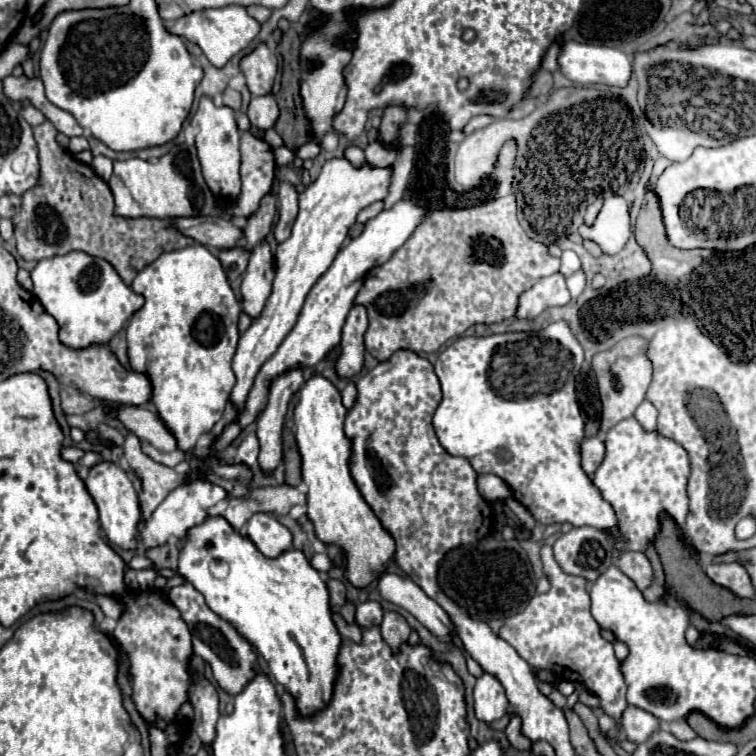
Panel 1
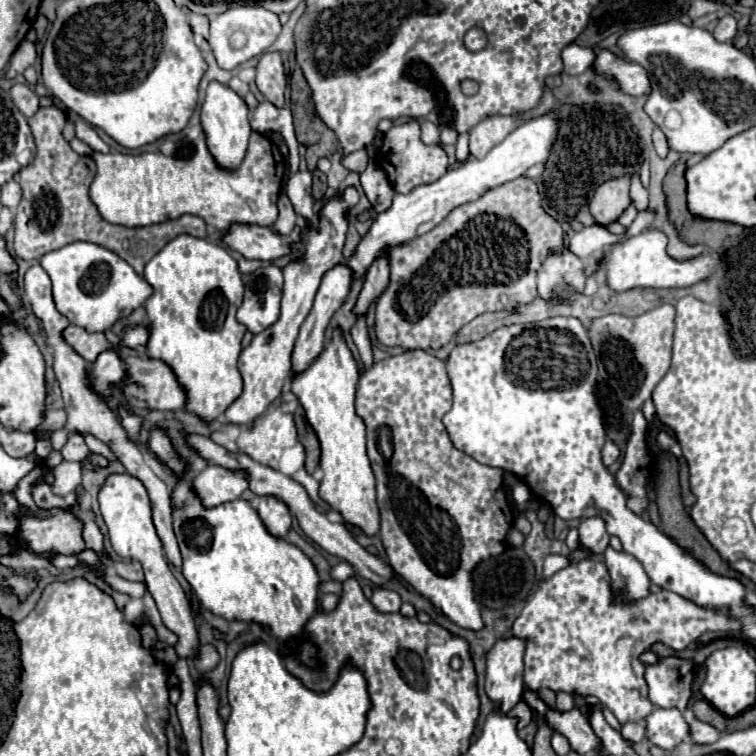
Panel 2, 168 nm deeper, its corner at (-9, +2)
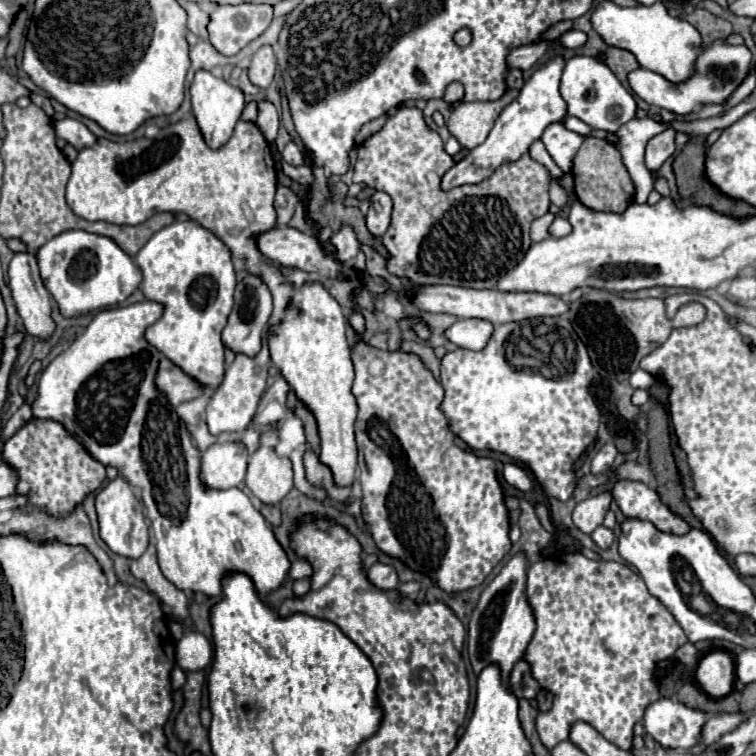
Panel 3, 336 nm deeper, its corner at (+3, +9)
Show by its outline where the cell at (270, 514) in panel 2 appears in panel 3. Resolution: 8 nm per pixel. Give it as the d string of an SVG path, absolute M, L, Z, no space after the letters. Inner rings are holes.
M274 432L262 434L260 448L250 456L248 474L244 480L254 498L268 506L280 504L280 500L292 490L290 460L276 456L276 444L278 436Z

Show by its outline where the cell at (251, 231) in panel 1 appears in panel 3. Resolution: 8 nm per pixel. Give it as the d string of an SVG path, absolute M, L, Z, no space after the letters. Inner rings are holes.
M280 186L280 188L276 190L276 200L274 200L274 208L276 208L276 214L278 214L276 226L286 226L286 224L288 224L288 220L290 220L292 214L294 214L296 202L298 202L298 198L290 192L290 188Z

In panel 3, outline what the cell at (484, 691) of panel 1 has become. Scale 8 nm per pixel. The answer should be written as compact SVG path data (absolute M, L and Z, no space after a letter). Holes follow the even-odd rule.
M516 554L502 572L484 588L478 598L478 604L472 612L468 626L468 654L474 674L478 676L486 666L496 664L502 672L502 680L508 680L510 670L518 660L522 660L528 642L536 630L536 622L532 618L532 608L524 598L524 582L526 582L526 556Z

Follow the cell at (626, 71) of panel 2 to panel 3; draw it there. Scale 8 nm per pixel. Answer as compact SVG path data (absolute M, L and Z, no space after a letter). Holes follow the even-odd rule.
M718 40L700 54L696 62L696 74L680 86L672 86L666 78L660 78L656 72L650 72L644 68L632 70L628 74L628 84L644 102L684 116L684 114L690 114L696 106L718 104L728 100L730 94L742 84L742 80L750 72L750 64L752 64L752 54L746 46L732 46L732 44L726 44L724 40Z

